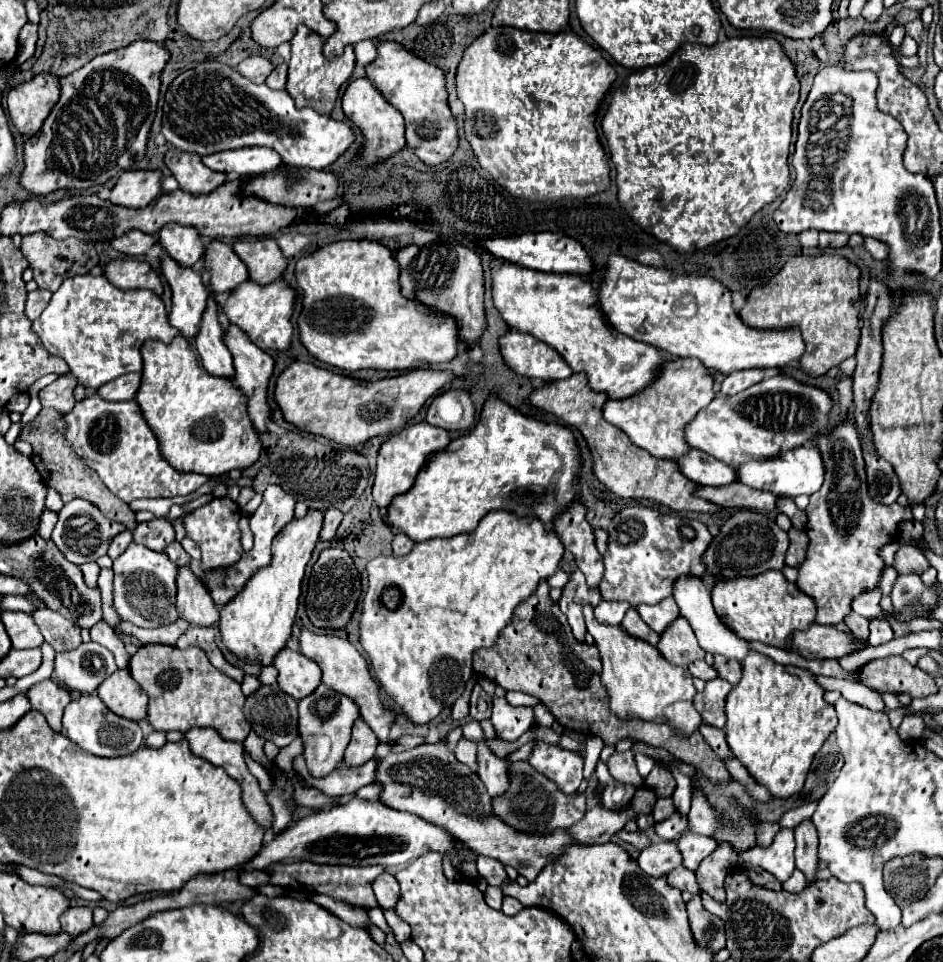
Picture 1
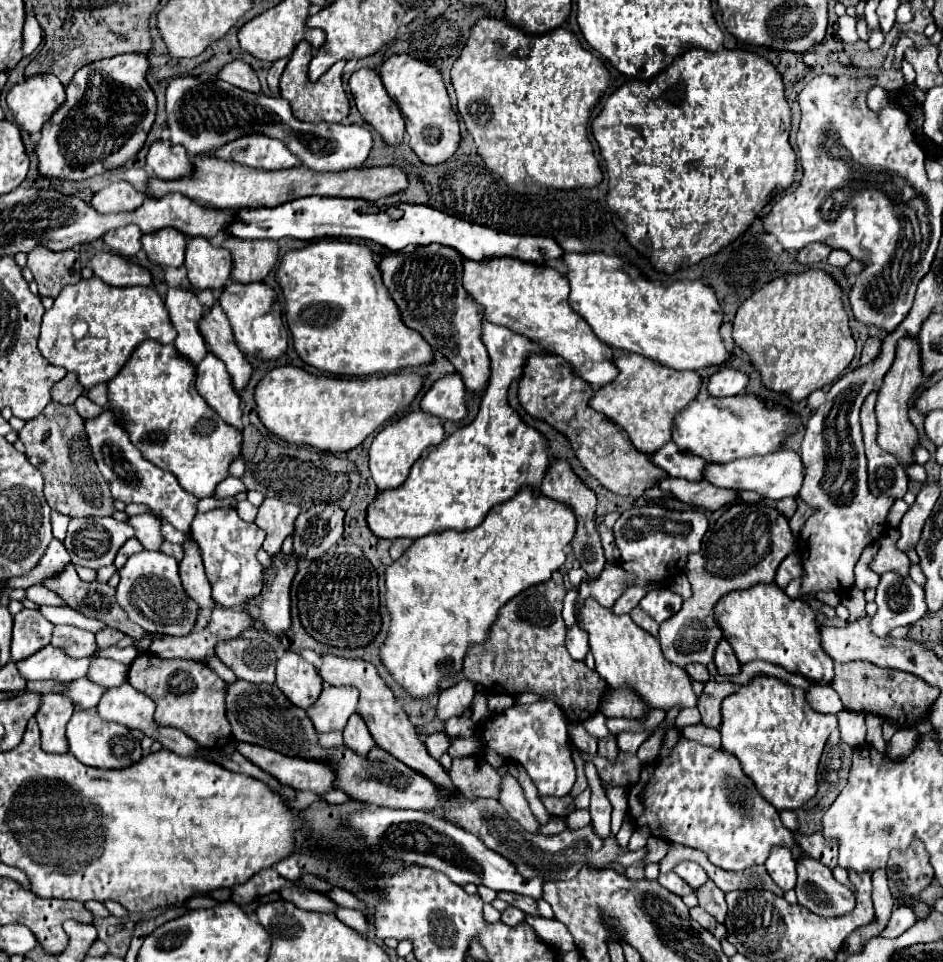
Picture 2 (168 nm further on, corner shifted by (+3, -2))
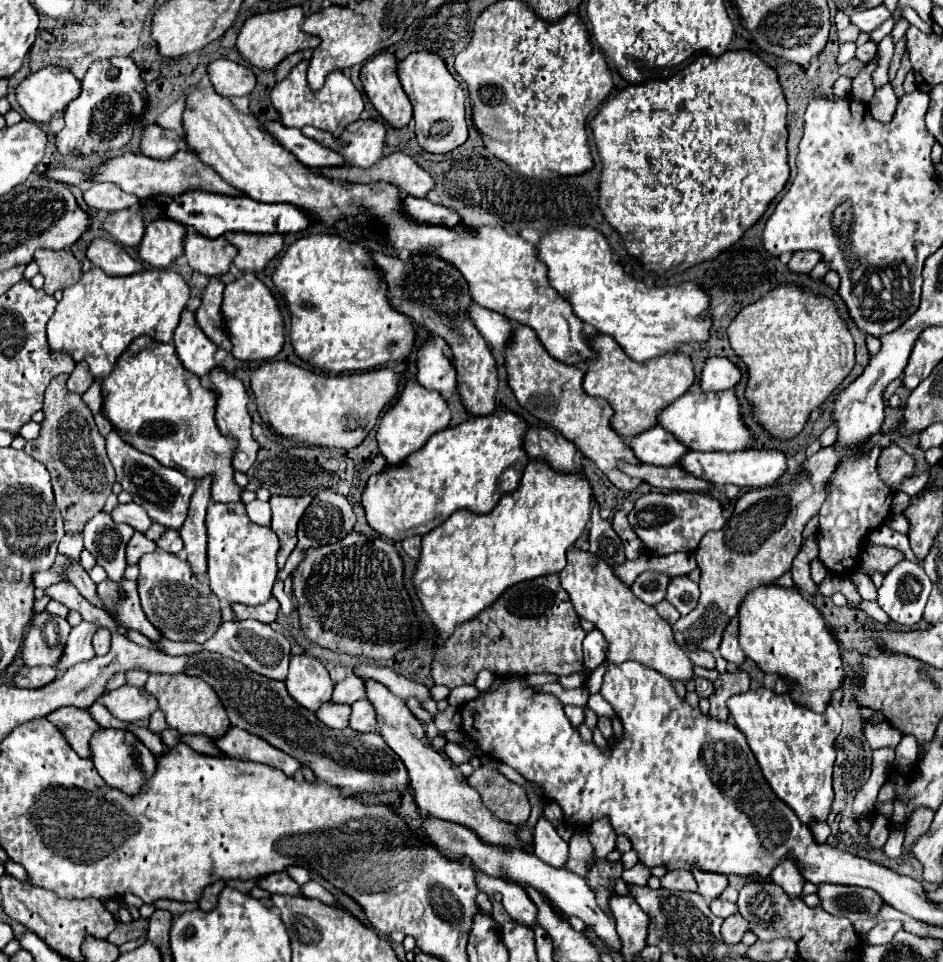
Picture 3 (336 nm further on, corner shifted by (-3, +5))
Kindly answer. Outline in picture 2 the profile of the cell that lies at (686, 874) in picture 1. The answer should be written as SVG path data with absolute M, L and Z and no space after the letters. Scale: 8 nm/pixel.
M665 873L665 875L659 875L659 879L657 879L665 889L669 889L671 893L675 893L675 895L679 895L679 897L683 897L683 895L689 895L689 893L693 893L693 889L677 875L677 873Z

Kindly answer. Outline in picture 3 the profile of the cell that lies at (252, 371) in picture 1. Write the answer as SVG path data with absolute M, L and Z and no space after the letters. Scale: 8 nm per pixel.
M219 276L209 278L209 284L205 286L203 296L201 296L201 306L195 312L195 320L201 326L201 330L207 334L209 340L213 340L219 348L231 350L231 340L225 332L223 316L221 316L223 288L225 288L225 284L221 282Z

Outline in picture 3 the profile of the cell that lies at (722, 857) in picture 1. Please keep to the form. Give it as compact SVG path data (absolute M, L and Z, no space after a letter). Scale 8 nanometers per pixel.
M735 914L735 916L725 918L725 922L721 926L721 936L723 936L723 940L727 940L727 944L739 944L747 930L749 930L747 920L743 920L743 916Z

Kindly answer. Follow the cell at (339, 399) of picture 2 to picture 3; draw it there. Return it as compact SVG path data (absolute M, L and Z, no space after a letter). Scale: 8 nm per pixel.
M277 360L263 362L257 370L253 370L251 380L259 416L277 434L309 446L345 450L351 450L365 440L365 436L373 430L379 412L395 398L399 388L399 376L391 368L363 374L321 376L313 370Z

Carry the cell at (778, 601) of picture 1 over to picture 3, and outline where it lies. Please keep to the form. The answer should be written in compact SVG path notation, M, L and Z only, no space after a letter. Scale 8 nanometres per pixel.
M771 584L747 594L739 608L739 642L745 656L749 656L765 674L777 674L787 680L791 684L789 696L813 712L823 712L831 702L831 694L841 688L845 674L837 642L819 610L797 588Z

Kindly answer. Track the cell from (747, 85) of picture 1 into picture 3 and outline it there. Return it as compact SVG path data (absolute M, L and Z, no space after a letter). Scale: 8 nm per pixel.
M739 50L725 52L719 58L699 56L679 74L667 80L647 80L637 86L623 88L615 98L611 98L591 120L593 140L597 146L597 154L601 160L601 176L599 176L599 210L605 220L613 226L613 230L621 236L623 246L629 256L637 258L647 272L669 274L681 272L695 264L715 260L723 250L737 244L741 236L765 214L767 206L775 200L775 196L785 188L789 180L789 164L787 164L787 102L783 98L783 90L777 82L777 74L769 68L757 54Z

